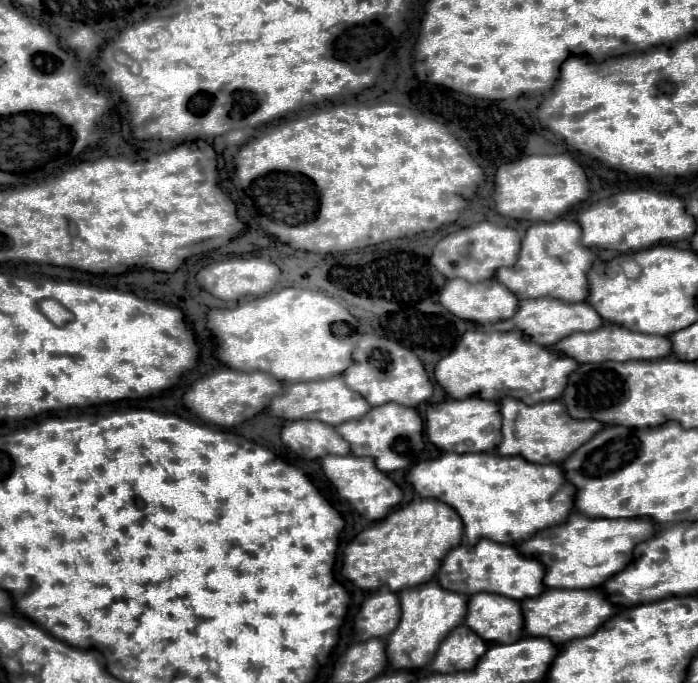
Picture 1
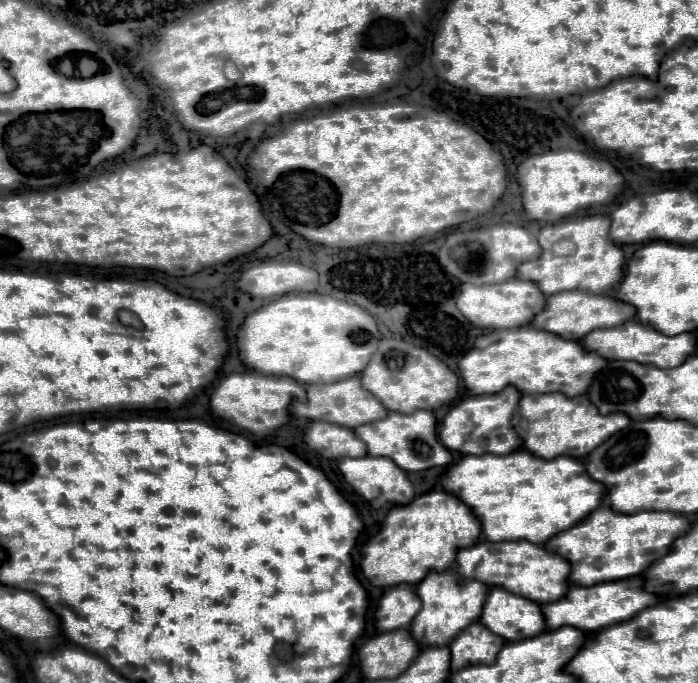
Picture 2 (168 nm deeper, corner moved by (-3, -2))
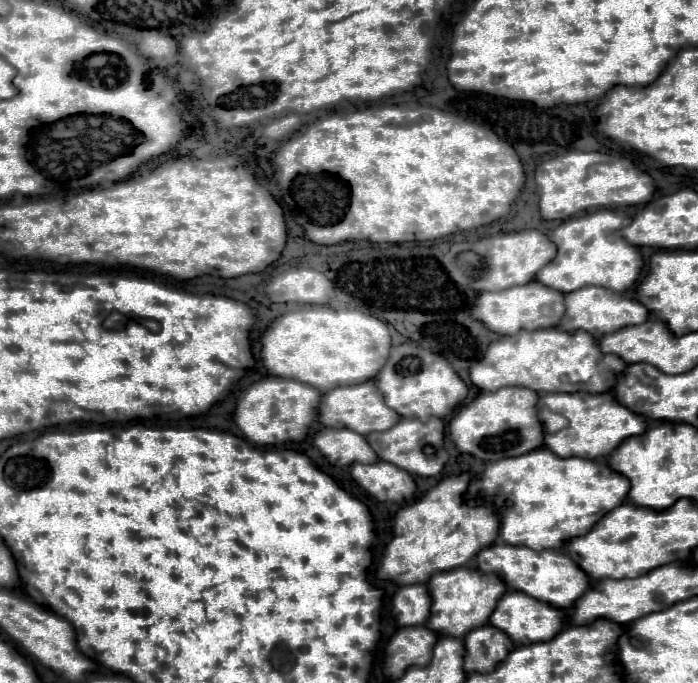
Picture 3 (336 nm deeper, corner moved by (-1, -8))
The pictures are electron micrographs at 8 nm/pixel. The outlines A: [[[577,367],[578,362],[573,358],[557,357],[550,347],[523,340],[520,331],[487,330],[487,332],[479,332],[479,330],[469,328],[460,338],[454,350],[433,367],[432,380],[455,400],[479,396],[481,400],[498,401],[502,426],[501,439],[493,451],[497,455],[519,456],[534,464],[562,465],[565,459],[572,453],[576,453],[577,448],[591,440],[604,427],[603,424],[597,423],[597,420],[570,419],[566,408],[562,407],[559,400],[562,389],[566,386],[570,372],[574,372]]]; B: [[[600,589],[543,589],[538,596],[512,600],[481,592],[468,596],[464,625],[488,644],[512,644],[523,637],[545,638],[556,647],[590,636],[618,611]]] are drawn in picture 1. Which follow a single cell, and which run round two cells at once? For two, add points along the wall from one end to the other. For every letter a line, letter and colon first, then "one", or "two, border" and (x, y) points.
A: two, border (558, 399), (534, 404), (528, 404), (516, 398), (501, 398), (498, 401)
B: two, border (520, 601), (522, 627), (527, 635)

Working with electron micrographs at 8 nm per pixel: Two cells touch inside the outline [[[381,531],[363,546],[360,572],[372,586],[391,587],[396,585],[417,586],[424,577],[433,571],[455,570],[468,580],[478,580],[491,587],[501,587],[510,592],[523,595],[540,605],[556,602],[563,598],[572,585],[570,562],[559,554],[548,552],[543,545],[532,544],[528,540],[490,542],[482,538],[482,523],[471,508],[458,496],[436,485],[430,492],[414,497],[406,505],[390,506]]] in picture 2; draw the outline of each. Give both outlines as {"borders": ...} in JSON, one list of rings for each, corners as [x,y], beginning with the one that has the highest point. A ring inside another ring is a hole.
{"borders":[[[[436,485],[406,505],[390,506],[381,531],[363,546],[360,572],[372,586],[417,586],[433,571],[454,570],[459,550],[482,538],[482,523],[458,496]]],[[[481,538],[471,548],[459,550],[454,570],[462,578],[478,580],[489,588],[504,588],[540,605],[560,600],[572,585],[570,562],[559,554],[548,552],[543,545],[532,544],[528,540],[490,542],[488,539]]]]}

